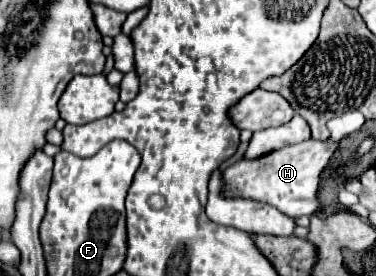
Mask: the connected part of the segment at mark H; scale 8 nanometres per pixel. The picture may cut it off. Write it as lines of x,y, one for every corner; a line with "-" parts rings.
305,140
271,154
265,154
257,160
241,160
227,170
223,170
223,196
227,198
243,198
261,204
269,204
283,214
297,218
297,216
311,216
317,208
317,188
319,176
327,166
329,158
333,156
337,144
327,144
319,140

